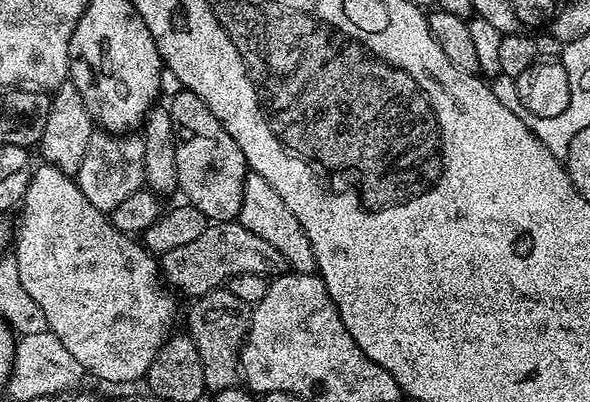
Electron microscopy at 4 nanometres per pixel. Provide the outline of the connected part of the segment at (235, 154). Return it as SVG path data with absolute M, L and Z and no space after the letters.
M182 89L168 100L167 106L175 137L175 169L180 194L185 194L189 198L186 199L188 206L202 211L206 220L234 222L243 201L247 174L243 149L235 145L235 137L223 129L215 113L211 113L195 93Z

